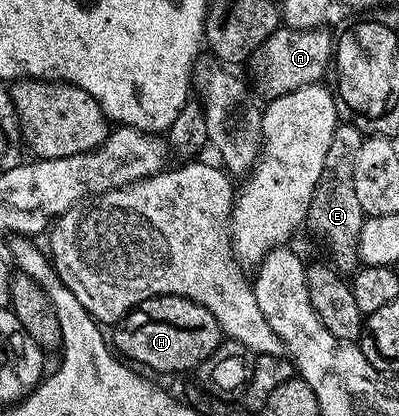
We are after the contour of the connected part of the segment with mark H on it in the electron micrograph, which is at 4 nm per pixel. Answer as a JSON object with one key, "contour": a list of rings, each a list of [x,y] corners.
{"contour":[[[135,305],[126,314],[125,319],[126,327],[114,327],[111,330],[110,341],[121,358],[127,359],[137,366],[145,365],[158,372],[181,375],[187,369],[195,370],[216,350],[216,348],[210,347],[210,337],[206,333],[204,325],[202,327],[184,327],[184,325],[176,325],[166,319],[154,319],[140,305]]]}

